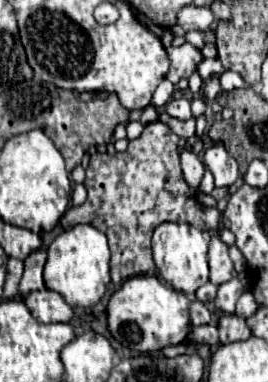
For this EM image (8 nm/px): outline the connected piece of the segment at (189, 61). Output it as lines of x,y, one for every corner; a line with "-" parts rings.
192,44
170,46
168,58
170,58
170,72
166,78
172,84
178,84
180,78
190,78
190,74
196,70
196,66
202,60
202,52
196,50

